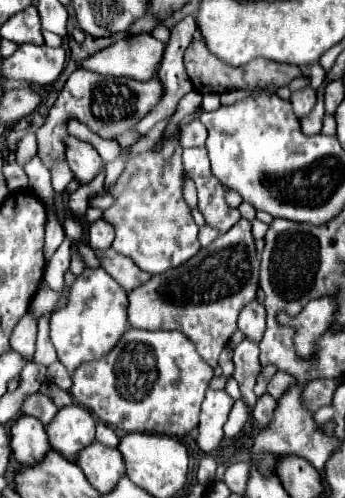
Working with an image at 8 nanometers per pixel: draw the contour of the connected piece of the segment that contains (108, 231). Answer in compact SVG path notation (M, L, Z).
M96 220L90 224L88 228L88 238L90 238L90 246L98 248L98 250L106 250L110 248L112 240L114 240L114 228L106 222L106 220Z

